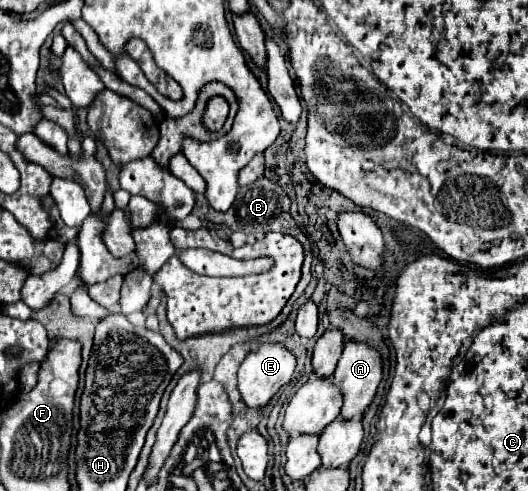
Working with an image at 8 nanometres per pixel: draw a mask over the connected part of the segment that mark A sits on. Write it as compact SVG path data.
M359 340L345 342L345 350L343 350L339 364L335 368L335 374L333 374L333 382L343 390L341 418L361 418L363 416L363 412L369 408L369 404L377 392L381 374L383 374L383 358L375 346L371 346L367 342L359 342Z

